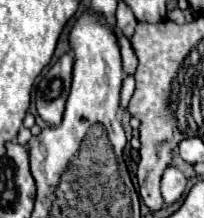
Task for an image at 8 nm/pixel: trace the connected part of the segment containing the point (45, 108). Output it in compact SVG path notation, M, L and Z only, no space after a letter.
M64 54L48 72L42 76L36 88L36 110L48 126L62 122L64 104L72 82L72 56Z

